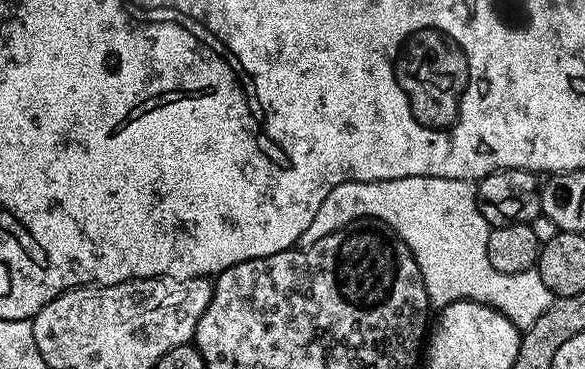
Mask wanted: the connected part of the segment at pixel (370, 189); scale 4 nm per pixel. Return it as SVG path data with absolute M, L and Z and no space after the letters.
M392 178L391 180L373 180L372 182L344 182L324 198L320 210L316 210L316 218L308 225L308 230L300 234L297 247L307 248L312 242L320 242L337 228L343 228L354 220L373 218L382 221L392 229L408 246L412 258L416 258L416 266L420 266L420 274L424 278L424 286L428 290L431 305L445 306L457 300L475 300L487 304L504 314L520 330L533 326L536 318L548 310L555 302L554 297L544 286L544 278L540 278L537 267L524 270L520 274L500 274L488 262L488 234L491 226L480 214L478 205L478 189L473 180L457 180L456 178Z

